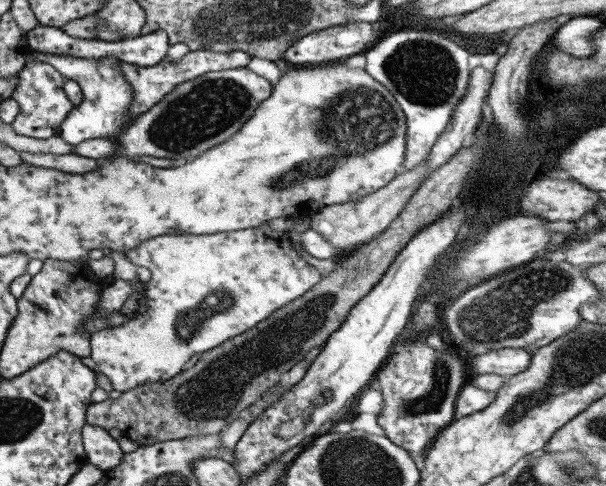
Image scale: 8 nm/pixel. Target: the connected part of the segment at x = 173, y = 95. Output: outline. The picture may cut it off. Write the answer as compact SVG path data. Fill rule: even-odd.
M248 68L207 72L181 82L146 113L136 116L113 141L129 157L147 155L186 162L235 135L271 93L269 81Z

